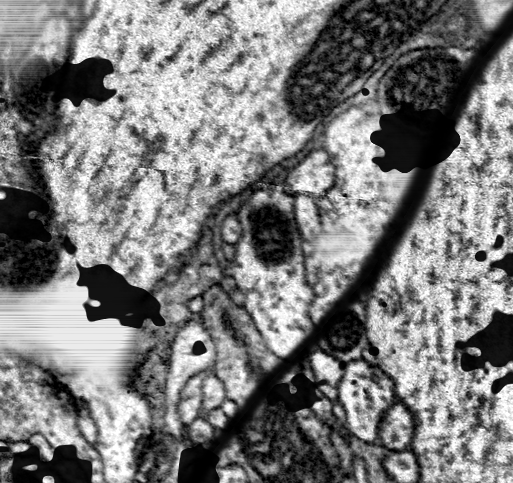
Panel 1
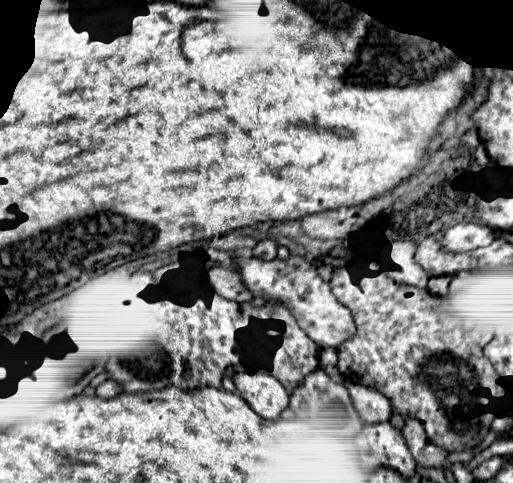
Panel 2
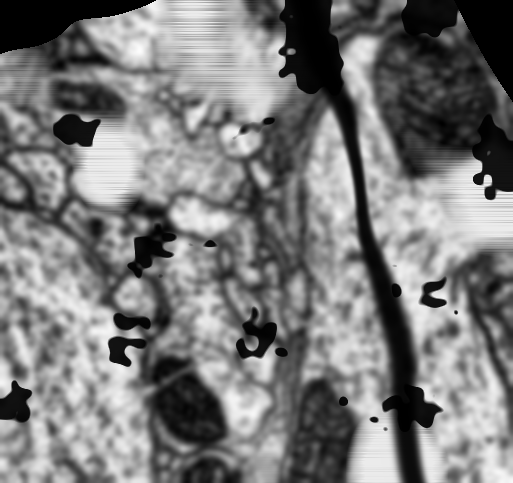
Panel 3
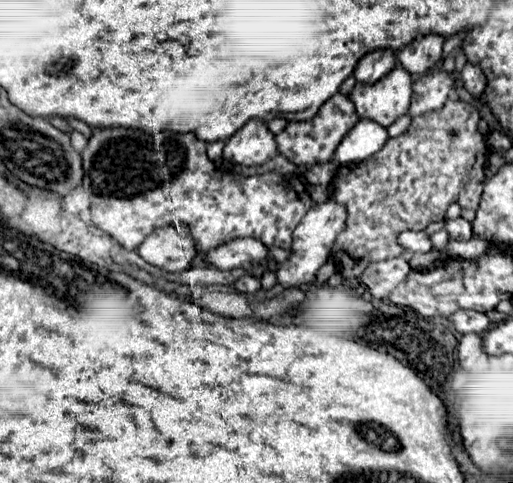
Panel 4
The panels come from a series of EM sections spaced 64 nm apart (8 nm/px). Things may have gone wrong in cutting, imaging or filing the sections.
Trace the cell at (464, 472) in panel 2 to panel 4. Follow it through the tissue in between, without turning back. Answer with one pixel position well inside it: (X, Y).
(429, 92)

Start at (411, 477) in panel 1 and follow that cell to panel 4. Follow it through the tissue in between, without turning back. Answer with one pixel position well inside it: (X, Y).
(419, 56)

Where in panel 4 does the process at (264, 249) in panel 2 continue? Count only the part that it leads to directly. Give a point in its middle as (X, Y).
(245, 283)

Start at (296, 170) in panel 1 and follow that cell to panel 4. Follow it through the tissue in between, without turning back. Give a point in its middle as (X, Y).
(172, 247)

